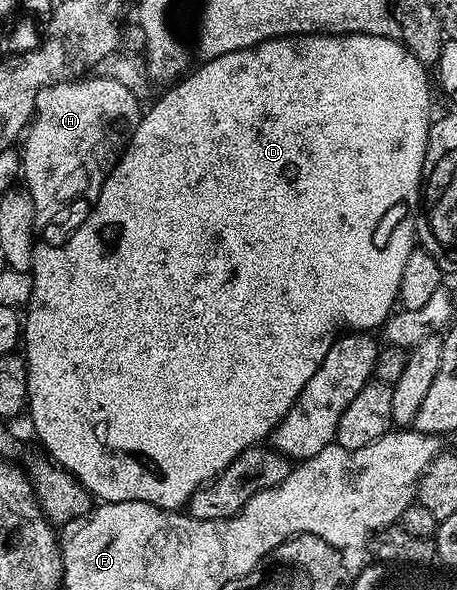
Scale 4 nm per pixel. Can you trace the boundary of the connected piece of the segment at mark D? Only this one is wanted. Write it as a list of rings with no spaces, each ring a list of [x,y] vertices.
[[[314,33],[314,34],[312,34],[312,35],[290,35],[290,36],[288,36],[288,37],[274,37],[274,38],[273,38],[273,40],[272,40],[272,41],[261,41],[261,42],[259,42],[259,44],[258,44],[258,45],[252,45],[252,46],[251,46],[251,47],[250,47],[250,48],[249,48],[249,49],[240,49],[240,50],[239,50],[239,51],[231,51],[231,52],[230,52],[230,53],[228,53],[228,54],[227,54],[227,55],[219,55],[219,56],[218,56],[218,57],[210,57],[210,58],[208,58],[208,59],[205,59],[205,60],[202,60],[202,61],[201,61],[201,62],[200,62],[200,63],[201,63],[201,64],[202,64],[202,65],[201,65],[201,66],[199,66],[199,67],[198,67],[198,69],[197,69],[197,70],[195,70],[195,71],[194,71],[194,73],[193,73],[193,74],[191,74],[191,75],[190,75],[190,77],[185,77],[185,76],[182,76],[182,77],[181,77],[181,78],[180,78],[180,80],[178,80],[178,81],[177,81],[177,82],[176,82],[176,84],[177,84],[177,83],[178,83],[178,85],[177,85],[177,86],[175,86],[175,87],[174,87],[174,89],[169,89],[169,90],[167,90],[167,91],[166,91],[166,93],[165,93],[165,94],[163,94],[163,95],[162,95],[162,97],[161,97],[161,98],[159,98],[159,99],[158,99],[158,101],[157,101],[157,102],[155,102],[155,103],[154,103],[154,105],[153,105],[153,106],[151,106],[151,107],[150,107],[150,109],[148,109],[148,108],[146,108],[146,109],[145,109],[145,110],[144,110],[144,113],[143,113],[143,116],[142,116],[142,119],[141,119],[141,121],[140,121],[140,122],[139,122],[139,123],[138,123],[138,124],[137,124],[137,125],[136,125],[136,126],[135,126],[135,128],[134,128],[134,130],[133,130],[133,132],[132,132],[132,134],[131,134],[131,136],[130,136],[130,138],[129,138],[129,140],[128,140],[128,142],[127,142],[127,144],[126,144],[126,145],[125,145],[125,146],[124,146],[124,149],[123,149],[123,152],[122,152],[122,153],[121,153],[121,154],[120,154],[120,156],[118,156],[118,159],[117,159],[117,163],[116,163],[116,165],[114,165],[114,166],[113,166],[113,170],[111,170],[111,171],[110,171],[110,173],[109,173],[109,176],[108,176],[108,177],[106,177],[106,178],[105,178],[105,182],[103,182],[103,184],[102,184],[102,185],[101,185],[101,186],[100,186],[100,187],[99,187],[99,192],[98,192],[98,193],[101,193],[101,194],[99,194],[99,195],[98,195],[98,197],[97,197],[97,202],[95,202],[95,203],[94,203],[94,205],[93,205],[93,210],[91,210],[91,211],[90,211],[90,213],[89,213],[89,214],[87,214],[87,215],[86,215],[86,217],[85,217],[85,222],[83,222],[83,223],[82,223],[82,225],[81,225],[81,226],[79,226],[79,227],[78,227],[78,229],[77,229],[77,230],[75,230],[75,231],[74,231],[74,233],[73,233],[73,234],[71,234],[71,235],[70,235],[70,237],[69,237],[69,238],[67,238],[67,239],[66,239],[66,241],[65,241],[65,242],[63,242],[63,243],[62,243],[62,245],[41,245],[41,244],[38,244],[38,245],[37,245],[37,246],[36,246],[36,248],[34,248],[34,250],[33,250],[33,268],[32,268],[32,270],[31,270],[31,272],[32,272],[32,275],[33,275],[33,290],[32,290],[32,291],[31,291],[31,299],[30,299],[30,300],[29,300],[29,304],[28,304],[28,306],[27,306],[27,308],[26,308],[26,309],[25,309],[25,310],[24,310],[24,313],[23,313],[23,356],[24,356],[24,359],[25,359],[25,366],[26,366],[26,367],[27,367],[27,371],[28,371],[28,372],[29,372],[29,374],[28,374],[28,375],[27,375],[27,387],[28,387],[28,388],[29,388],[29,399],[28,399],[28,402],[27,402],[27,414],[28,414],[28,413],[29,413],[29,417],[30,417],[30,419],[31,419],[31,420],[33,420],[33,429],[34,429],[34,431],[35,431],[35,432],[37,432],[37,435],[38,435],[38,437],[39,437],[39,438],[40,438],[40,439],[41,439],[41,441],[42,441],[42,443],[43,443],[43,444],[45,444],[45,449],[46,449],[46,451],[47,451],[47,452],[49,452],[49,453],[50,453],[50,454],[49,454],[49,453],[46,453],[46,454],[48,454],[48,456],[49,456],[49,457],[50,457],[50,458],[52,458],[52,460],[53,460],[53,461],[54,461],[54,462],[56,462],[56,464],[58,464],[58,465],[60,465],[60,466],[61,466],[61,468],[63,468],[63,469],[65,469],[65,470],[66,470],[66,471],[68,471],[68,473],[70,473],[70,474],[71,474],[71,476],[72,476],[72,477],[74,477],[74,478],[75,478],[75,480],[76,480],[76,481],[78,481],[78,482],[79,482],[79,483],[80,483],[80,485],[82,485],[82,487],[84,487],[84,488],[85,488],[85,489],[88,489],[88,490],[89,490],[89,492],[90,492],[90,494],[92,494],[92,496],[93,496],[93,497],[94,497],[94,498],[96,498],[96,500],[97,500],[97,501],[98,501],[98,502],[101,502],[101,503],[108,503],[108,502],[110,502],[110,501],[146,501],[146,502],[147,502],[147,504],[148,504],[148,505],[154,505],[154,506],[155,506],[155,507],[159,507],[159,508],[160,508],[160,509],[167,509],[167,510],[170,510],[170,511],[177,511],[177,510],[180,510],[180,509],[181,509],[181,508],[182,508],[182,507],[185,507],[185,506],[188,506],[188,504],[189,504],[189,496],[190,496],[190,495],[191,495],[191,494],[193,494],[193,493],[194,493],[194,492],[195,492],[195,490],[196,490],[196,489],[200,489],[200,488],[201,488],[201,486],[202,486],[202,485],[208,485],[208,484],[209,484],[209,482],[210,482],[210,481],[212,481],[212,480],[213,480],[213,478],[214,478],[214,477],[216,477],[216,476],[217,476],[217,474],[219,474],[219,473],[224,473],[224,471],[225,471],[225,469],[226,469],[226,467],[228,467],[228,465],[229,465],[229,464],[230,464],[230,463],[231,463],[231,462],[233,462],[233,460],[234,460],[234,459],[236,459],[236,458],[237,458],[237,457],[240,457],[240,456],[242,456],[242,454],[244,454],[244,453],[245,453],[245,452],[246,452],[246,451],[249,451],[249,450],[252,450],[252,449],[253,449],[253,448],[254,448],[254,446],[256,446],[256,445],[257,445],[257,444],[258,444],[258,443],[261,443],[261,442],[264,442],[264,441],[261,441],[261,440],[263,440],[263,439],[264,439],[264,437],[265,437],[265,440],[266,440],[266,438],[268,438],[268,437],[269,437],[269,436],[270,436],[270,434],[272,434],[272,432],[273,432],[273,428],[274,428],[274,427],[275,427],[275,426],[277,426],[277,423],[278,423],[278,422],[279,422],[279,421],[281,421],[281,420],[282,420],[282,419],[283,419],[283,418],[284,418],[284,417],[285,417],[285,416],[286,416],[286,415],[287,415],[287,411],[288,411],[288,410],[289,410],[289,408],[290,408],[290,407],[291,407],[291,406],[292,406],[292,405],[293,405],[293,404],[294,404],[294,403],[295,403],[295,399],[296,399],[296,398],[297,398],[297,396],[298,396],[298,395],[299,395],[299,394],[301,394],[301,392],[302,392],[302,391],[303,391],[303,387],[307,387],[307,383],[308,383],[308,382],[309,382],[309,380],[310,380],[310,379],[311,379],[311,375],[315,375],[315,371],[316,371],[316,370],[317,370],[317,368],[319,368],[319,366],[320,366],[320,365],[321,365],[321,364],[322,364],[322,363],[323,363],[323,359],[324,359],[324,358],[325,358],[325,356],[326,356],[326,355],[327,355],[327,351],[328,351],[328,350],[329,350],[329,348],[330,348],[330,347],[332,347],[332,345],[333,345],[333,343],[334,343],[334,340],[335,340],[335,334],[336,334],[336,333],[337,333],[337,332],[338,332],[338,330],[337,330],[337,331],[336,331],[336,329],[337,329],[337,325],[341,325],[341,324],[345,324],[345,325],[346,325],[346,327],[347,327],[347,328],[346,328],[346,330],[349,330],[349,331],[373,331],[373,328],[375,328],[375,327],[376,327],[376,325],[377,325],[377,328],[378,328],[378,327],[381,327],[381,326],[384,326],[384,324],[385,324],[385,322],[386,322],[386,320],[387,320],[387,318],[388,318],[388,317],[389,317],[389,316],[390,316],[390,314],[392,314],[392,313],[393,313],[393,312],[394,312],[394,309],[395,309],[395,306],[396,306],[396,305],[397,305],[397,304],[398,304],[398,301],[399,301],[399,298],[398,298],[398,295],[397,295],[397,292],[398,292],[398,291],[399,291],[399,283],[400,283],[400,282],[401,282],[401,280],[402,280],[402,279],[403,279],[403,266],[404,266],[404,265],[405,265],[405,264],[406,264],[406,263],[407,263],[407,255],[411,255],[411,251],[412,251],[412,250],[413,250],[413,249],[414,249],[414,247],[415,247],[415,238],[416,238],[416,237],[417,237],[417,236],[418,236],[418,233],[419,233],[419,221],[418,221],[418,217],[419,217],[419,206],[420,206],[420,205],[421,205],[421,204],[422,204],[422,201],[423,201],[423,174],[424,174],[424,172],[425,172],[425,152],[426,152],[426,151],[427,151],[427,143],[428,143],[428,142],[429,142],[429,127],[430,127],[430,124],[431,124],[431,116],[430,116],[430,117],[429,117],[429,77],[428,77],[428,75],[427,75],[427,74],[425,74],[425,73],[428,73],[428,72],[427,72],[427,69],[426,69],[426,66],[424,66],[424,65],[421,65],[421,64],[419,64],[419,63],[418,63],[418,62],[417,62],[417,61],[416,61],[416,60],[415,60],[415,59],[414,59],[414,57],[413,57],[413,54],[412,54],[412,53],[410,53],[410,52],[409,52],[409,50],[408,50],[408,49],[406,49],[406,48],[405,48],[405,46],[404,46],[404,45],[402,45],[402,44],[401,44],[401,42],[400,42],[400,40],[397,40],[397,39],[394,39],[394,38],[392,38],[392,37],[376,37],[376,36],[375,36],[375,35],[367,35],[367,34],[366,34],[366,33],[347,33],[347,34],[344,34],[344,35],[326,35],[326,34],[324,34],[324,33]]]

